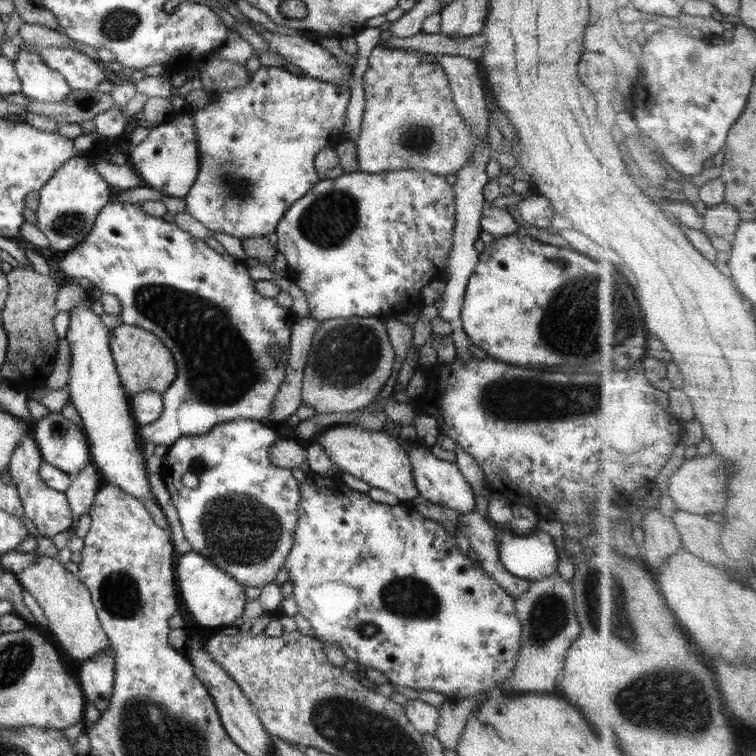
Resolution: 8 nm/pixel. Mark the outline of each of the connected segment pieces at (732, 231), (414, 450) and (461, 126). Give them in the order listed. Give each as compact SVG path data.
M725 201L723 204L708 207L704 224L708 235L714 234L733 241L744 221L740 210Z
M417 439L408 440L407 453L412 467L414 484L420 496L434 504L458 510L460 514L475 510L474 491L468 480L464 478L464 474L460 472L456 462L437 458L430 448L421 445Z
M376 46L364 72L365 105L361 131L355 138L359 170L367 173L412 170L432 172L438 176L455 174L475 155L477 136L469 129L462 113L453 103L449 78L437 59L423 61L416 53Z

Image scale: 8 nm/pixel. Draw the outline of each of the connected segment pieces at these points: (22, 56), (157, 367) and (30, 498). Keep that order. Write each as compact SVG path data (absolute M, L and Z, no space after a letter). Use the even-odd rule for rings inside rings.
M20 47L13 63L21 82L20 92L30 99L57 103L72 91L68 81L58 71L46 66L36 51Z
M122 323L111 330L109 347L122 386L128 396L138 392L146 392L147 390L163 393L176 378L176 361L170 349L158 337L145 329Z
M29 433L12 453L7 470L15 482L25 516L32 520L41 535L53 537L61 532L66 532L70 527L74 526L74 522L65 493L50 488L40 478L38 471L40 471L42 462L43 458L38 443L34 440L32 433Z

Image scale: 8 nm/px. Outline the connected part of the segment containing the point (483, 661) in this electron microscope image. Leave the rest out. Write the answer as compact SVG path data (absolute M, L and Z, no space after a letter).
M309 472L299 484L301 512L295 528L294 546L287 556L284 568L287 568L290 582L293 584L291 596L298 604L298 612L310 621L314 628L314 637L323 643L332 643L349 660L384 673L391 684L418 690L433 690L447 698L474 699L478 694L489 693L493 688L502 690L506 681L512 677L515 658L521 643L522 623L515 612L514 598L481 568L480 562L460 551L456 539L448 533L442 523L423 517L408 503L388 505L374 501L368 493L358 492L340 479L340 476L324 477Z

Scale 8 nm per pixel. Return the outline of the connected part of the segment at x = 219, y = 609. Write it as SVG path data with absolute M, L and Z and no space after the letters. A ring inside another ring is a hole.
M191 550L180 555L175 576L180 602L184 610L188 610L184 616L194 624L194 628L202 630L202 633L214 634L221 628L232 626L237 618L243 617L246 603L249 601L245 584L238 582L231 574L218 568L199 552Z

